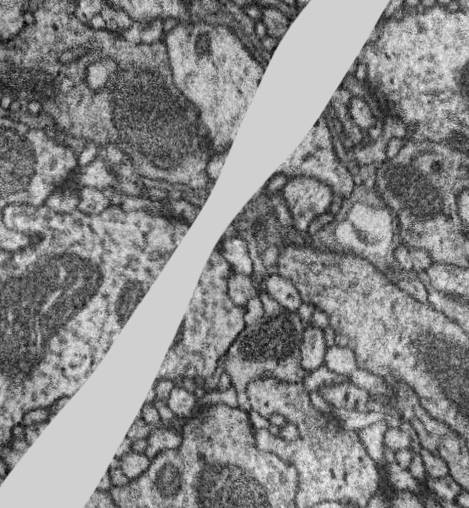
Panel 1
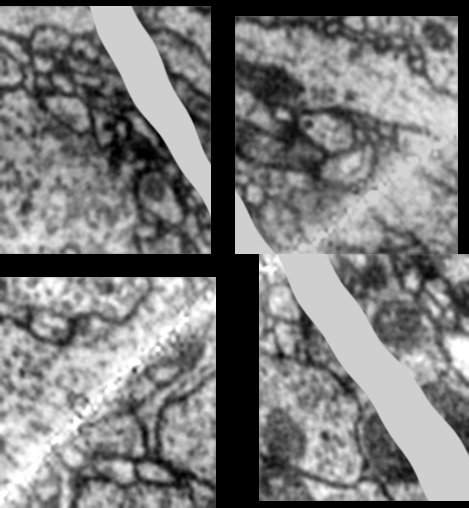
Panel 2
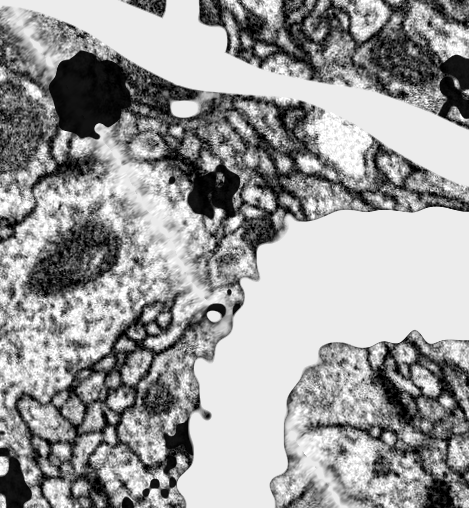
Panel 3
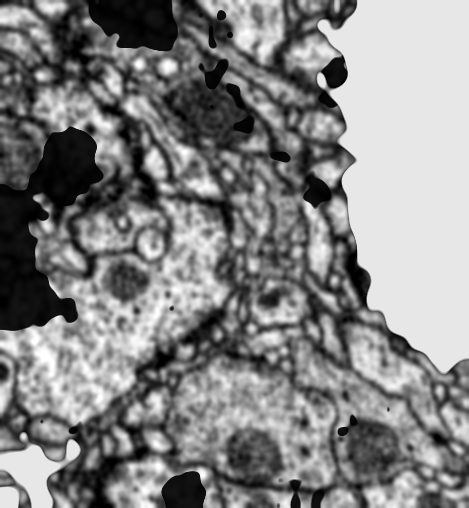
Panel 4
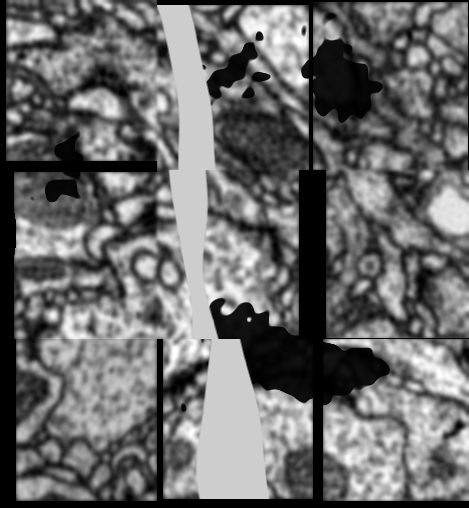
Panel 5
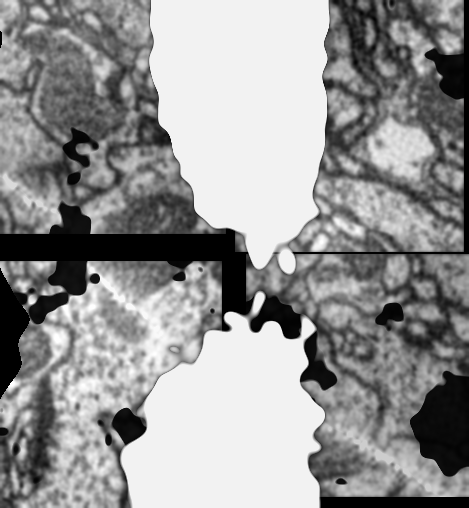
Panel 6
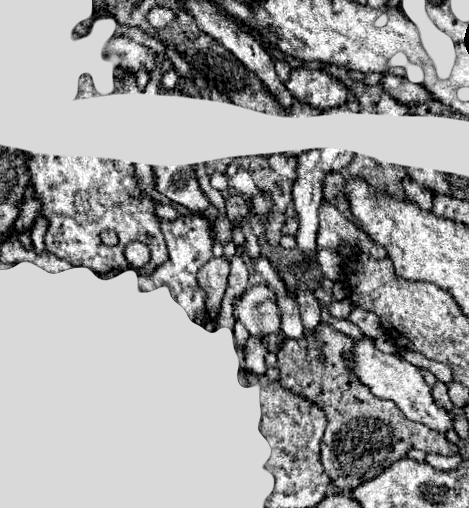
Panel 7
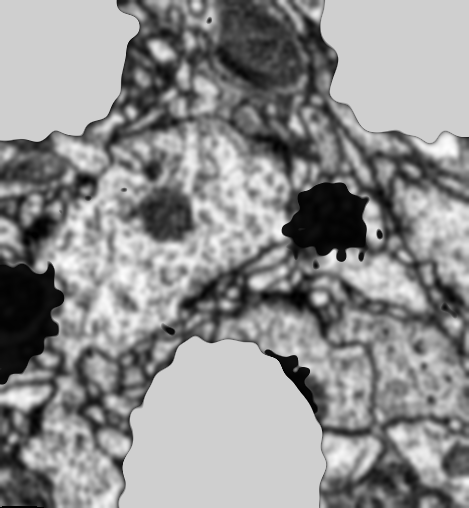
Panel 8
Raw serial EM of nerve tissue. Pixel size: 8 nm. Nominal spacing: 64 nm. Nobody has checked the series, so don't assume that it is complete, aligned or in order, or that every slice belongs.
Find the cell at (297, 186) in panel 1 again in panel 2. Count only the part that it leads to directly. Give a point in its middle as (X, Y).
(333, 132)

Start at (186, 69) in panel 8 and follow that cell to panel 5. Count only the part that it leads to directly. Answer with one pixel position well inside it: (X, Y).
(91, 99)

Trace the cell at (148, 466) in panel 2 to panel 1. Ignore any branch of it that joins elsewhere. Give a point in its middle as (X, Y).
(132, 465)

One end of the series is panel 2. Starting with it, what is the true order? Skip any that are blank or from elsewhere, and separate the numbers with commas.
2, 7, 4, 5, 8, 3, 6, 1

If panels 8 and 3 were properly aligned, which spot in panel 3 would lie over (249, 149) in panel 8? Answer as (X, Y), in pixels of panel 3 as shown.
(159, 172)

